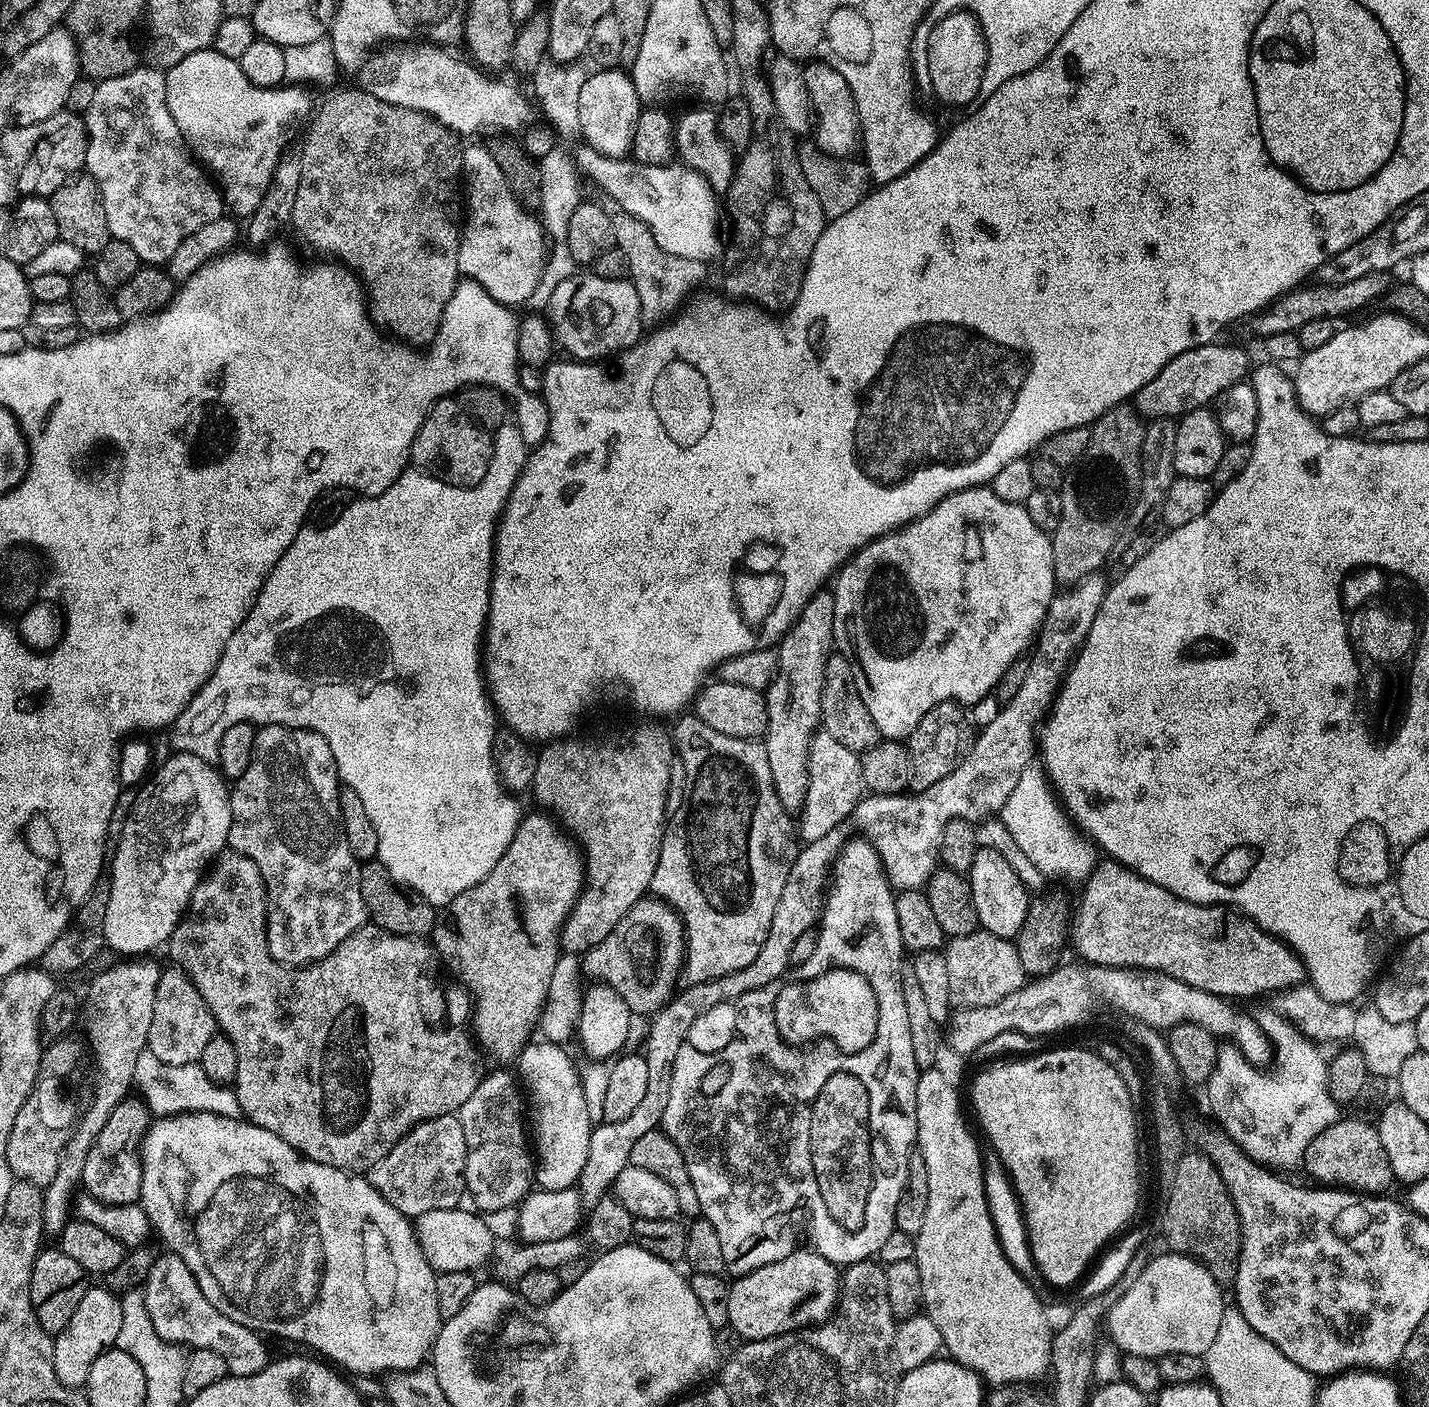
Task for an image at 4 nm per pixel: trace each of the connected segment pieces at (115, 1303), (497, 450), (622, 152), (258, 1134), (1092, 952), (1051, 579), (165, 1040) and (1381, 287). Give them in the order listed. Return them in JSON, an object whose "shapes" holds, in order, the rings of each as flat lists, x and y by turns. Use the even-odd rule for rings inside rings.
{"shapes":[[[89,1286,86,1294,82,1294,82,1302,78,1302,78,1310,70,1317,70,1322,61,1332,55,1333,54,1346,54,1374,58,1374,58,1382,67,1388,83,1389,86,1378,90,1378,90,1366,94,1361,116,1347,118,1329,122,1327,121,1297,107,1286]],[[505,422,495,429,492,437,490,470,486,470,486,478,474,487,459,488,425,472,406,470,394,486,390,486,390,490,377,496,353,499,352,503,329,519,332,521,325,528,301,528,294,542,290,542,286,554,282,554,270,570,242,626,230,634,230,642,226,642,226,650,222,650,222,658,218,658,218,666,212,677,196,691,196,697,171,725,171,747,176,752,194,754,202,758,202,762,216,766,220,763,222,734,226,734,230,726,281,724,287,728,309,728,326,738,330,754,334,754,336,774,341,785,354,790,354,794,362,798,366,814,370,814,370,822,374,822,374,830,378,834,377,857,399,884,426,898,426,902,443,906,458,898,462,890,470,890,470,886,482,882,482,878,494,870,498,858,506,854,506,846,510,846,522,819,522,811,516,805,517,797,505,788,496,772,492,747,498,727,498,713,482,671,482,641,486,636,488,610,492,603,492,558,496,529,520,471,528,465,529,455,530,446,522,438,519,426,514,422]],[[608,66,587,77,579,95,579,135,584,135,583,143,603,156,624,158,631,153,634,126,642,111,640,95,634,90,634,82,627,71,619,72,616,66]],[[184,1112,181,1116,157,1119,144,1135,142,1159,144,1173,139,1203,144,1205,148,1223,155,1231,156,1228,160,1231,161,1238,168,1243,167,1251,180,1256,186,1262,186,1266,190,1266,202,1294,210,1298,210,1306,222,1310,226,1318,234,1318,234,1322,254,1332,269,1332,272,1336,285,1336,288,1340,297,1340,298,1343,313,1348,308,1350,319,1354,337,1369,345,1373,353,1372,356,1376,376,1376,379,1372,397,1374,421,1367,423,1360,420,1359,423,1358,424,1352,433,1351,442,1323,438,1310,437,1275,450,1270,476,1272,495,1255,495,1236,479,1213,462,1210,463,1208,458,1206,450,1210,427,1211,415,1219,415,1232,412,1229,413,1221,401,1212,396,1212,394,1206,390,1206,390,1202,386,1202,386,1198,382,1198,382,1194,378,1194,378,1190,374,1190,374,1186,363,1175,345,1172,343,1168,307,1159,289,1144,282,1142,278,1134,270,1134,270,1130,242,1118,218,1116,209,1112]],[[1107,858,1101,859,1101,861,1097,868,1095,865,1091,869,1088,879,1083,881,1082,888,1084,888,1084,893,1080,896,1080,909,1077,912,1075,909,1074,927,1070,932,1071,939,1073,941,1076,939,1076,946,1080,950,1081,956,1089,960,1090,963,1096,964,1095,966,1100,968,1153,968,1155,972,1170,974,1170,978,1178,978,1178,982,1186,982,1186,986,1198,986,1198,990,1206,990,1210,994,1225,998,1234,998,1232,996,1264,996,1267,992,1279,994,1289,988,1295,988,1298,984,1305,983,1306,971,1299,953,1293,951,1283,940,1279,940,1277,936,1271,936,1266,930,1259,928,1243,912,1231,906,1195,904,1189,900,1180,900,1174,894,1170,894,1170,890,1166,890,1162,886,1142,878,1136,872,1132,872,1129,868,1117,864,1115,861]],[[988,486,964,488,960,492,950,494,942,498,942,502,938,502,938,506,931,508,926,515,919,516,917,520,910,521,895,532,888,532,879,536,877,540,871,540,842,565,835,580,832,631,835,651,850,662,858,694,862,702,866,702,866,710,870,710,870,718,874,718,874,726,878,726,881,737,898,741,907,738,916,729,918,722,926,718,930,709,942,702,951,700,961,706,971,706,985,699,995,689,1002,674,1006,674,1010,662,1021,659,1031,649,1046,618,1046,610,1058,591,1051,535,1034,526,1023,504,1005,502]],[[165,967,154,990,154,1018,150,1018,147,1047,150,1055,158,1058,158,1062,166,1062,170,1066,197,1063,206,1042,210,1042,210,1038,217,1035,217,1032,214,1014,210,1014,210,1006,206,1006,194,982,182,969]],[[1375,272,1366,274,1366,278,1354,278,1354,282,1342,282,1341,284,1325,284,1323,282,1305,283,1297,286,1290,292,1272,301,1266,308,1260,309,1251,317,1252,332,1260,338,1267,338,1276,334,1296,333,1306,322,1314,318,1341,318,1364,308,1381,299,1390,287,1390,276,1386,272],[1389,279,1389,280,1388,280]]]}

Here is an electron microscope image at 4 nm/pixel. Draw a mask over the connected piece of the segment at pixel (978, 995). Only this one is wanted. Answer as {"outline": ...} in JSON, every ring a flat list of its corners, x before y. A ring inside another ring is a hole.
{"outline":[[977,930,966,936,954,936,943,949,946,970,950,973,950,998,957,1009,986,1008,1006,998,1026,982,1015,943]]}

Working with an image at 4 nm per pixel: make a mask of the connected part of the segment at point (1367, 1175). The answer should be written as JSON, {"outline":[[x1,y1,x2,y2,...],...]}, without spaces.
{"outline":[[1344,1119,1335,1120,1329,1128,1322,1130,1322,1134,1318,1134,1318,1138,1314,1138,1314,1142,1310,1142,1310,1146,1306,1146,1302,1168,1316,1179,1313,1181,1324,1186,1349,1186,1370,1194,1393,1187,1390,1158,1386,1158,1386,1150,1382,1150,1382,1138,1378,1138,1375,1123]]}

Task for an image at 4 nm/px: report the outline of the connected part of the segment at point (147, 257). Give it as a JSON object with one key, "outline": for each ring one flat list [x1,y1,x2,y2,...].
{"outline":[[137,66,130,74,122,74,118,78,101,80,97,83,94,90,94,102,90,102,87,112,82,116,86,133,84,168,102,194,102,206,106,206,106,222,112,239,126,242,126,246,130,246,130,250,134,250,134,254,138,254,138,258,145,265,164,266,174,254,174,250,178,250,178,246,182,246,182,242,187,236,194,234,194,230,202,230,202,226,206,226,206,222,214,222,220,216,225,215,226,205,219,187,210,179,209,173,205,171,200,161,193,157,192,149,182,138,182,134,178,130,178,122,174,122,174,117,170,114,170,106,166,106,164,72,155,66,144,67]]}

